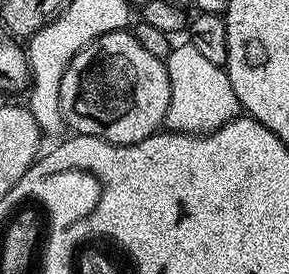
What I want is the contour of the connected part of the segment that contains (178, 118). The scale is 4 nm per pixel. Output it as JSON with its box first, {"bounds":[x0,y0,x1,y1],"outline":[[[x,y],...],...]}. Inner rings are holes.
{"bounds":[164,43,240,135],"outline":[[[189,43],[175,44],[165,63],[170,80],[170,102],[164,122],[167,130],[205,135],[215,133],[239,116],[240,106],[236,91],[232,91],[232,83],[223,66],[203,59],[200,51],[196,51],[196,47]]]}

